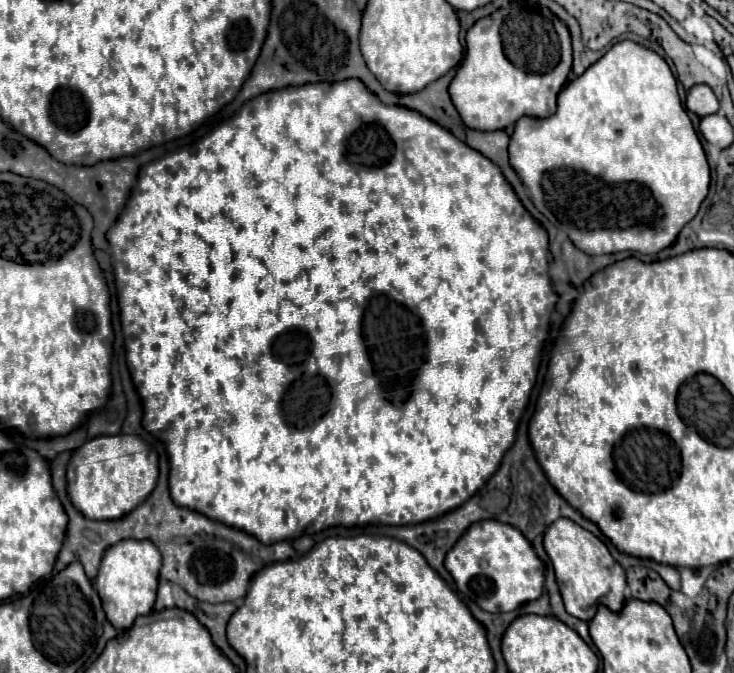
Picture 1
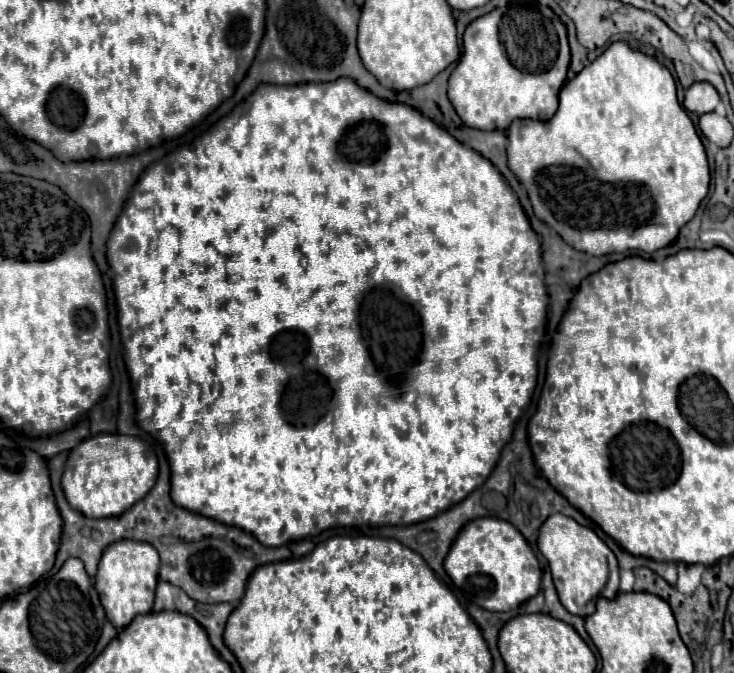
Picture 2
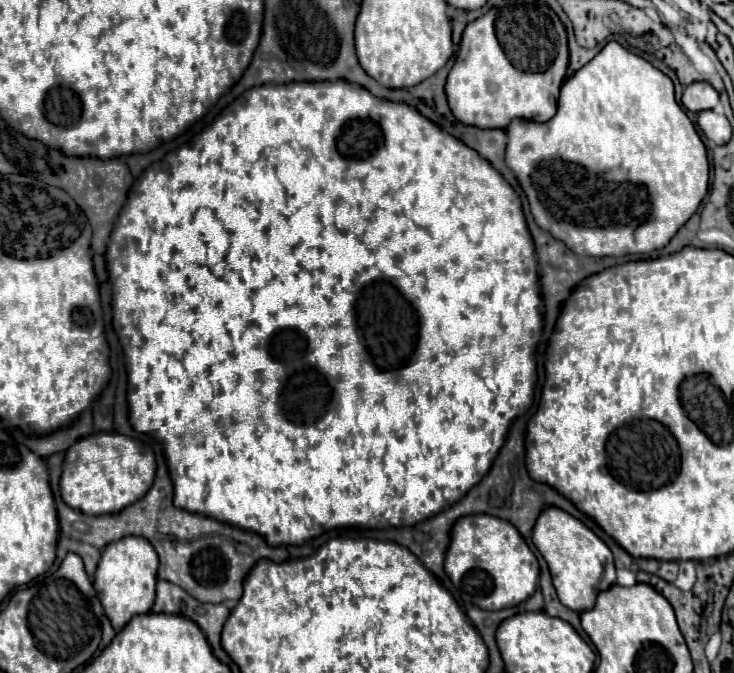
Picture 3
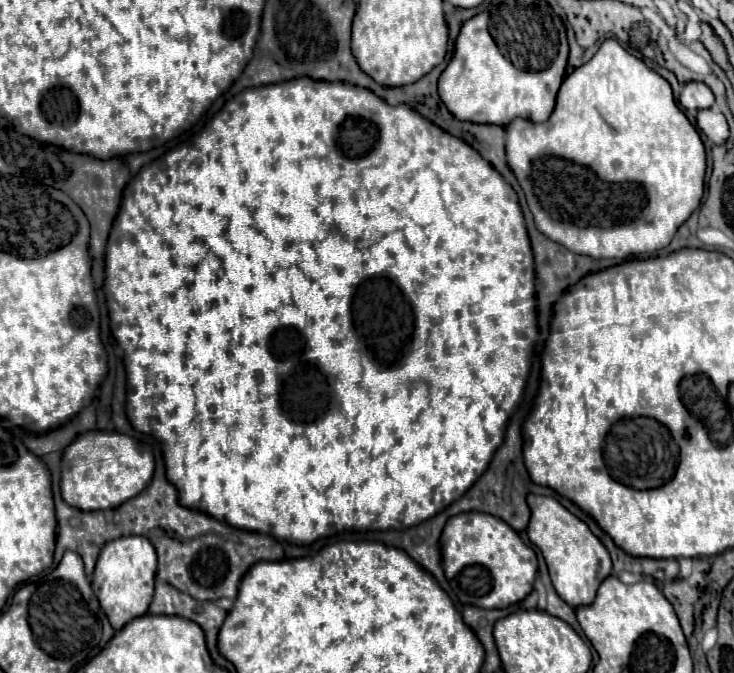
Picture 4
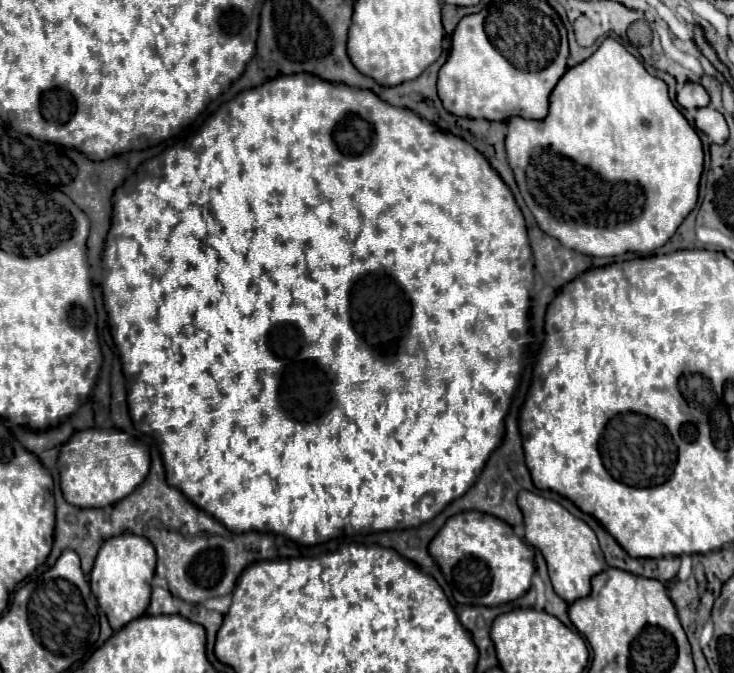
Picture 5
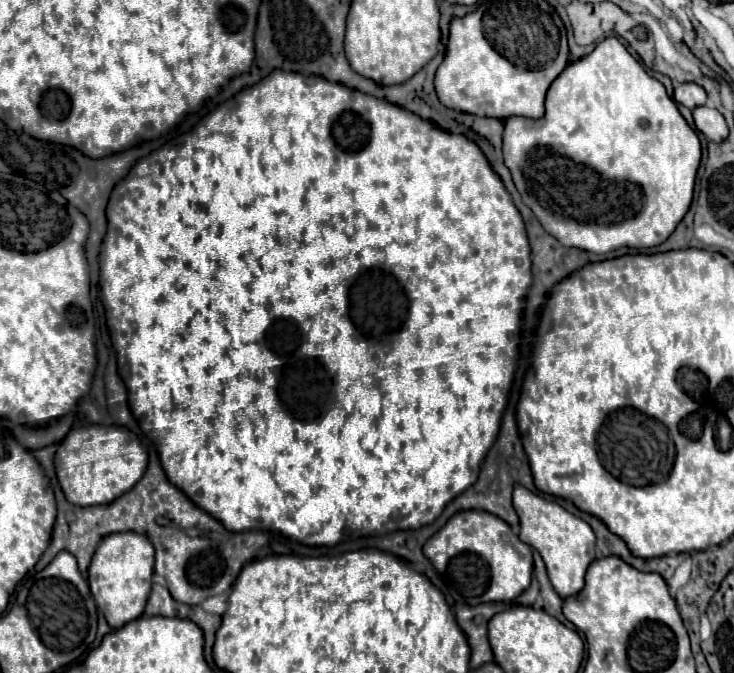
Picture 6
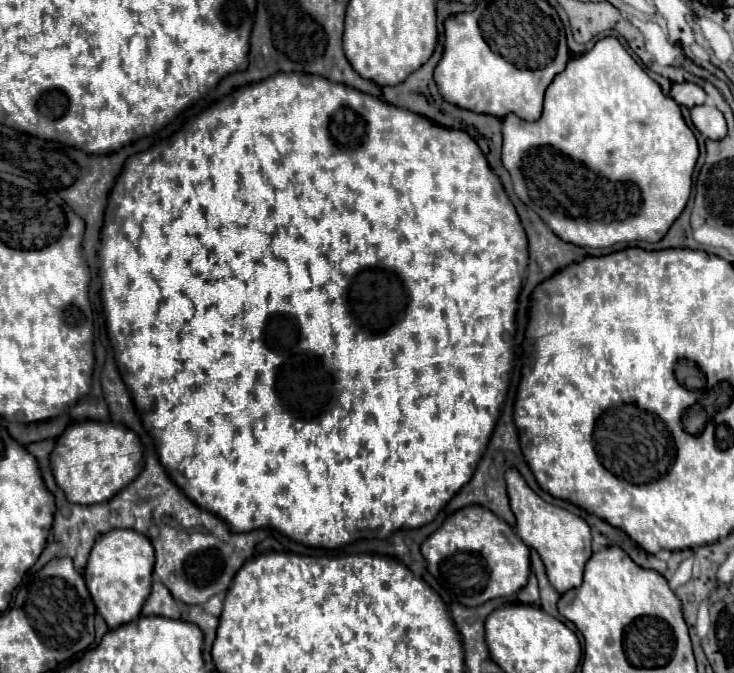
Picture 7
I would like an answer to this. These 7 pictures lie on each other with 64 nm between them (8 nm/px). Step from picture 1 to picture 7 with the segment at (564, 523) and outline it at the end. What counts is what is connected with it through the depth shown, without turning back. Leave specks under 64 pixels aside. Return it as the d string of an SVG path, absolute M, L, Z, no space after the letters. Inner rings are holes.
M516 470L506 472L506 484L508 484L510 506L516 516L516 532L526 546L534 548L540 554L550 584L556 588L558 594L578 588L582 584L584 566L592 556L590 526L580 516L568 512L566 508L544 502L536 492L528 488L524 478Z

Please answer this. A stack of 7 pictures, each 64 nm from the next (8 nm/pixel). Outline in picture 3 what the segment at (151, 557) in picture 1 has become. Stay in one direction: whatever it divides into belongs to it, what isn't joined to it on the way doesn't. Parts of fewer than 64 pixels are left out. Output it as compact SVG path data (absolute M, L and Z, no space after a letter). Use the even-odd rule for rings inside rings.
M126 536L122 540L108 544L102 550L102 558L94 574L94 588L116 632L120 632L124 624L132 620L132 616L150 612L156 592L156 570L158 570L158 554L152 548L152 544L140 536Z

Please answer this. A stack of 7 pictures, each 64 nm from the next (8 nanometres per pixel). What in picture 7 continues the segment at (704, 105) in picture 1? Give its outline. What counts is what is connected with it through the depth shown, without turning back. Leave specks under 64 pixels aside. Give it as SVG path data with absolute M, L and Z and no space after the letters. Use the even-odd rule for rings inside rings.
M682 82L682 84L672 84L672 90L670 90L670 96L680 104L680 106L698 106L698 104L704 104L706 100L706 92L692 84L692 82Z

